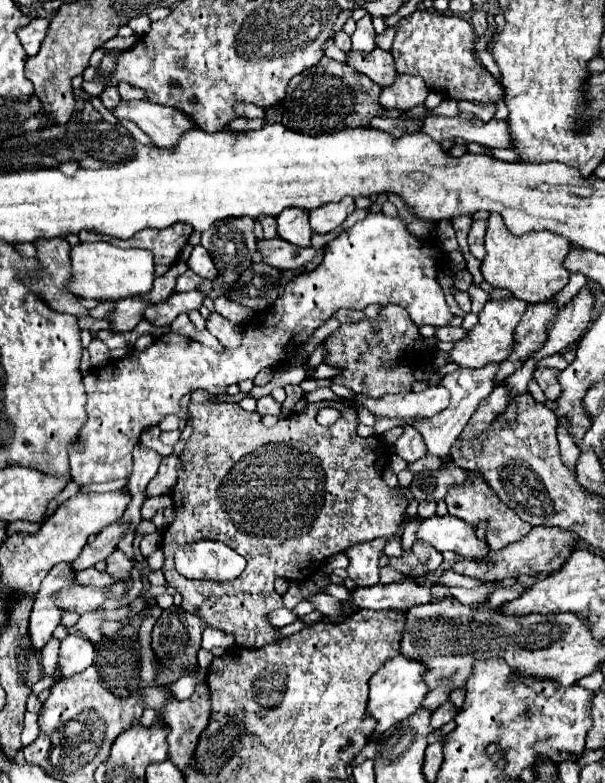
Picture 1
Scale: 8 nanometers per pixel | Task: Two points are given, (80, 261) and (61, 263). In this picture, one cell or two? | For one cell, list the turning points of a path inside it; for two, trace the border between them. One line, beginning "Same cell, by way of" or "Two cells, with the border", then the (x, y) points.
Two cells, with the border (72, 246), (70, 254), (72, 279), (69, 281), (68, 288), (71, 290), (71, 293), (80, 298)

